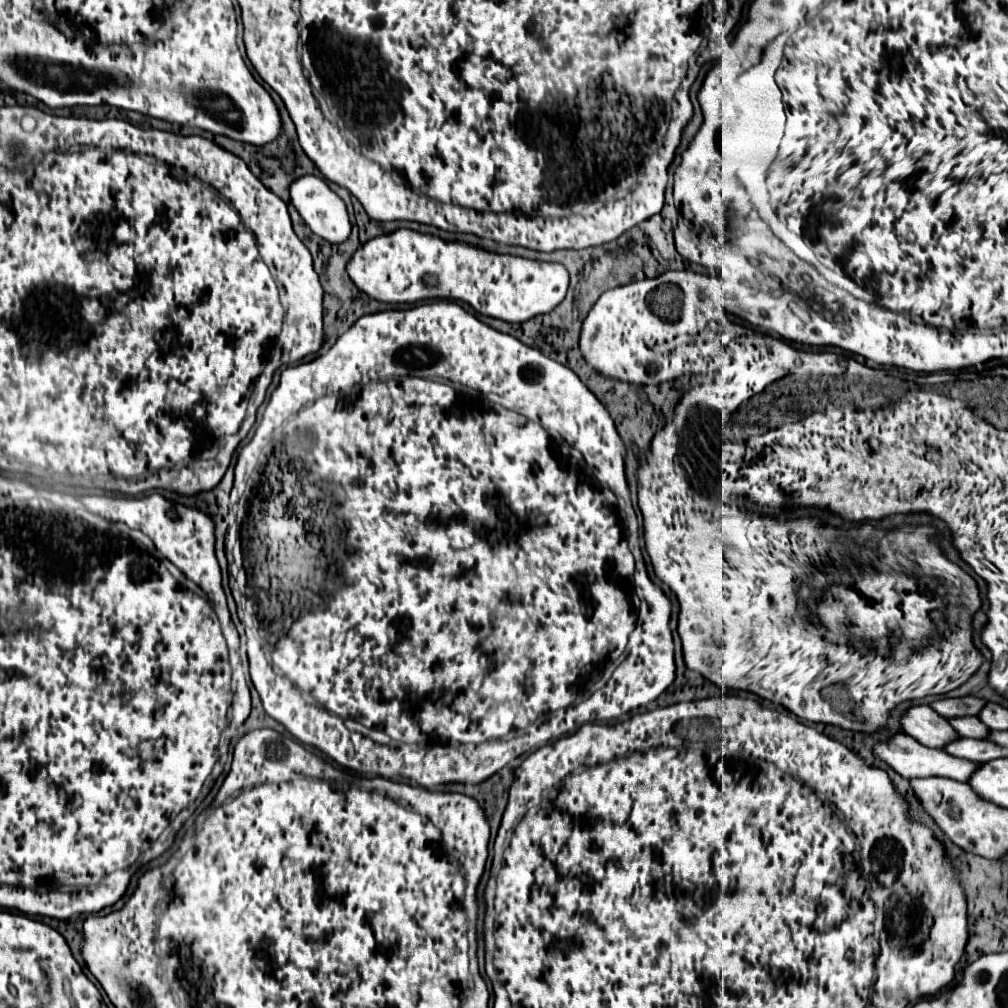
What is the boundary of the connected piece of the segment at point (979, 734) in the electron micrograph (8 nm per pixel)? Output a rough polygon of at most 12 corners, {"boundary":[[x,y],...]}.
{"boundary":[[977,717],[949,723],[959,737],[985,739],[989,729]]}

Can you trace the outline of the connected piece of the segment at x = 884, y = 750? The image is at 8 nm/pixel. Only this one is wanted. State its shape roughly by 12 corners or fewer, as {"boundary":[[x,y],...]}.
{"boundary":[[905,733],[873,745],[901,777],[967,781],[975,763]]}

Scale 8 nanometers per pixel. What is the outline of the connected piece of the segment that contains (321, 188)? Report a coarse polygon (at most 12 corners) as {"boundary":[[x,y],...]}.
{"boundary":[[323,179],[291,183],[291,203],[315,235],[349,239],[347,205]]}

